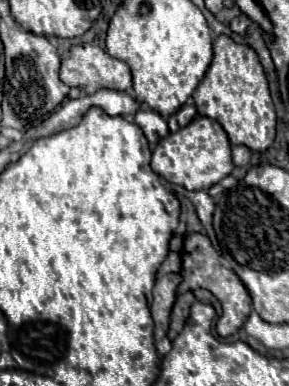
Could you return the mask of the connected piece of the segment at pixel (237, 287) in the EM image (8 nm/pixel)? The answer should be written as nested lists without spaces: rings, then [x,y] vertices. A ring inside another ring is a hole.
[[[184,233],[182,235],[182,267],[180,267],[180,275],[182,275],[182,283],[178,287],[178,293],[186,293],[186,291],[194,291],[198,287],[208,289],[222,305],[222,317],[216,323],[216,331],[220,337],[230,337],[234,335],[244,321],[248,319],[250,311],[252,311],[252,299],[244,287],[244,283],[238,279],[238,275],[226,267],[222,267],[218,253],[214,251],[210,239],[202,233]]]

